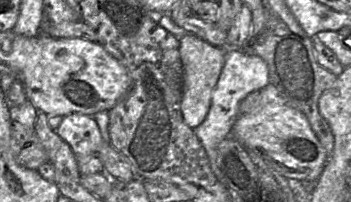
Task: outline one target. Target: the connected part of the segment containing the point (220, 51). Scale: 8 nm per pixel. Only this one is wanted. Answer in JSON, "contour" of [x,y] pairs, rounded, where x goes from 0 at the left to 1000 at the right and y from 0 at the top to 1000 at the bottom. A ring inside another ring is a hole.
{"contour":[[[536,163],[513,188],[510,257],[521,312],[516,550],[527,609],[550,639],[584,594],[595,554],[604,450],[638,327],[644,248]]]}

